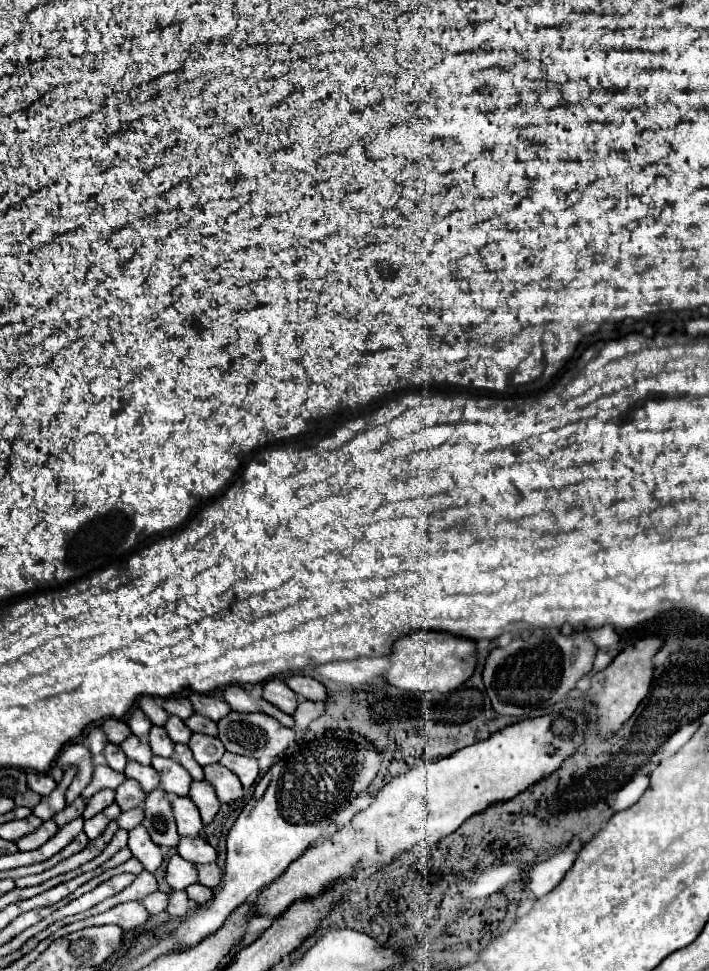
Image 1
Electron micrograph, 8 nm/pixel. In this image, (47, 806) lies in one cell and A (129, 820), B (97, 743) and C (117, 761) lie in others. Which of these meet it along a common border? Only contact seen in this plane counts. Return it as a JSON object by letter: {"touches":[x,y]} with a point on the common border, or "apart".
{"A":"apart","B":"apart","C":"apart"}

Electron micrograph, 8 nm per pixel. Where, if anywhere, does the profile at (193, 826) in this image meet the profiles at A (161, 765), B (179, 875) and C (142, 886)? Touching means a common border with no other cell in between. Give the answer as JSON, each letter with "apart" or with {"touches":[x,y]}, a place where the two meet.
{"A":{"touches":[179,796]},"B":"apart","C":"apart"}

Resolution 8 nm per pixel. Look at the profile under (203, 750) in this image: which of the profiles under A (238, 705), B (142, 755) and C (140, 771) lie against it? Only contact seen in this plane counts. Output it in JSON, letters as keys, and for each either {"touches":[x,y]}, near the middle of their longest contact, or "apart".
{"A":"apart","B":"apart","C":"apart"}

